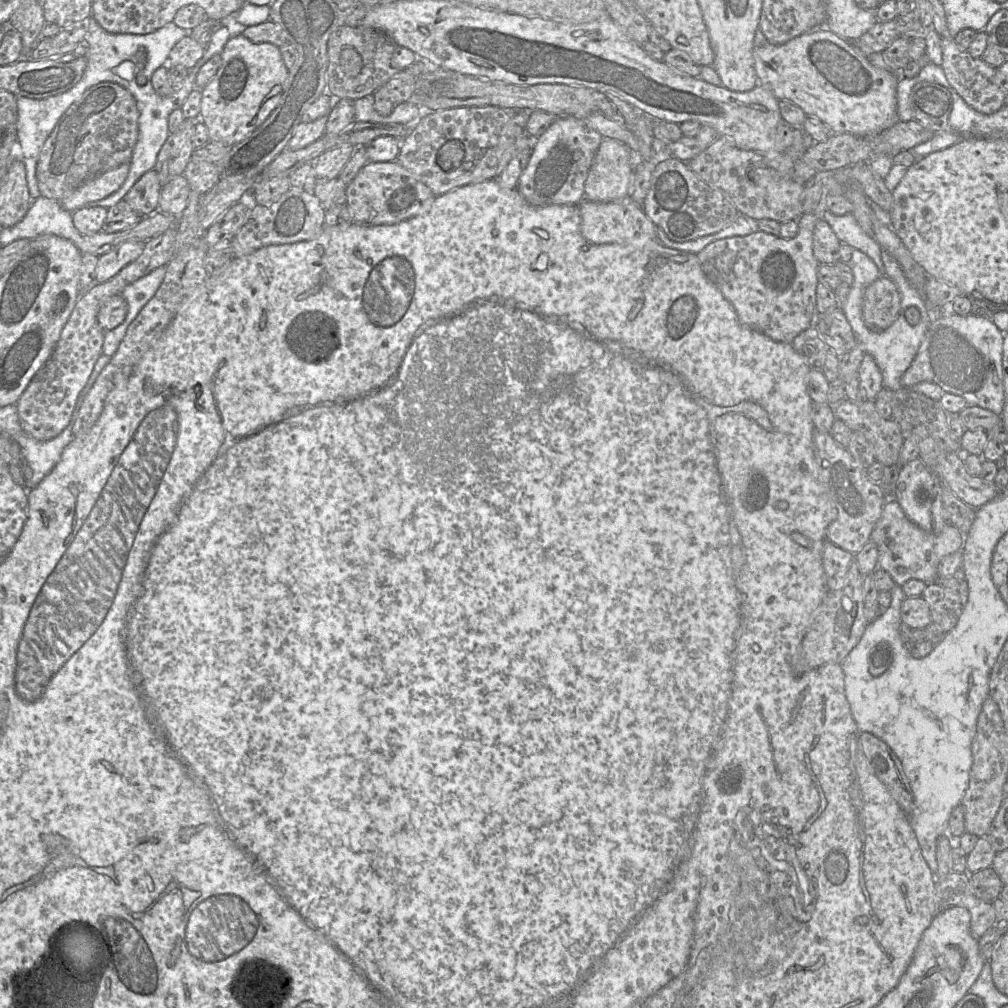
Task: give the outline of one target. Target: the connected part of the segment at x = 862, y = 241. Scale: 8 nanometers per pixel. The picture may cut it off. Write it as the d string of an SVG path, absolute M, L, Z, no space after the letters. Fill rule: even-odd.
M825 211L823 219L829 224L841 243L848 244L865 253L876 264L880 274L886 276L881 258L882 248L863 231L852 214L836 216L829 211Z

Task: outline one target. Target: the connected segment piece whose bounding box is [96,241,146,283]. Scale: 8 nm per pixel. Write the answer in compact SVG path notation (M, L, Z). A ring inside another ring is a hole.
M127 241L99 256L96 282L104 283L135 261L143 252L146 241Z

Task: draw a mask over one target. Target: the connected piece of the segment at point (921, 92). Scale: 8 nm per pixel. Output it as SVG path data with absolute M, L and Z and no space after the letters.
M920 82L910 94L913 120L934 132L948 128L948 118L952 110L949 91L935 82Z

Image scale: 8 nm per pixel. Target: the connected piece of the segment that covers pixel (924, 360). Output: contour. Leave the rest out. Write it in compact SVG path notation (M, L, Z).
M943 309L941 316L932 317L912 364L901 377L901 384L903 387L911 388L923 381L933 382L945 392L963 397L968 406L979 406L1001 415L1005 404L1002 368L1004 335L992 320L971 313L960 316Z

